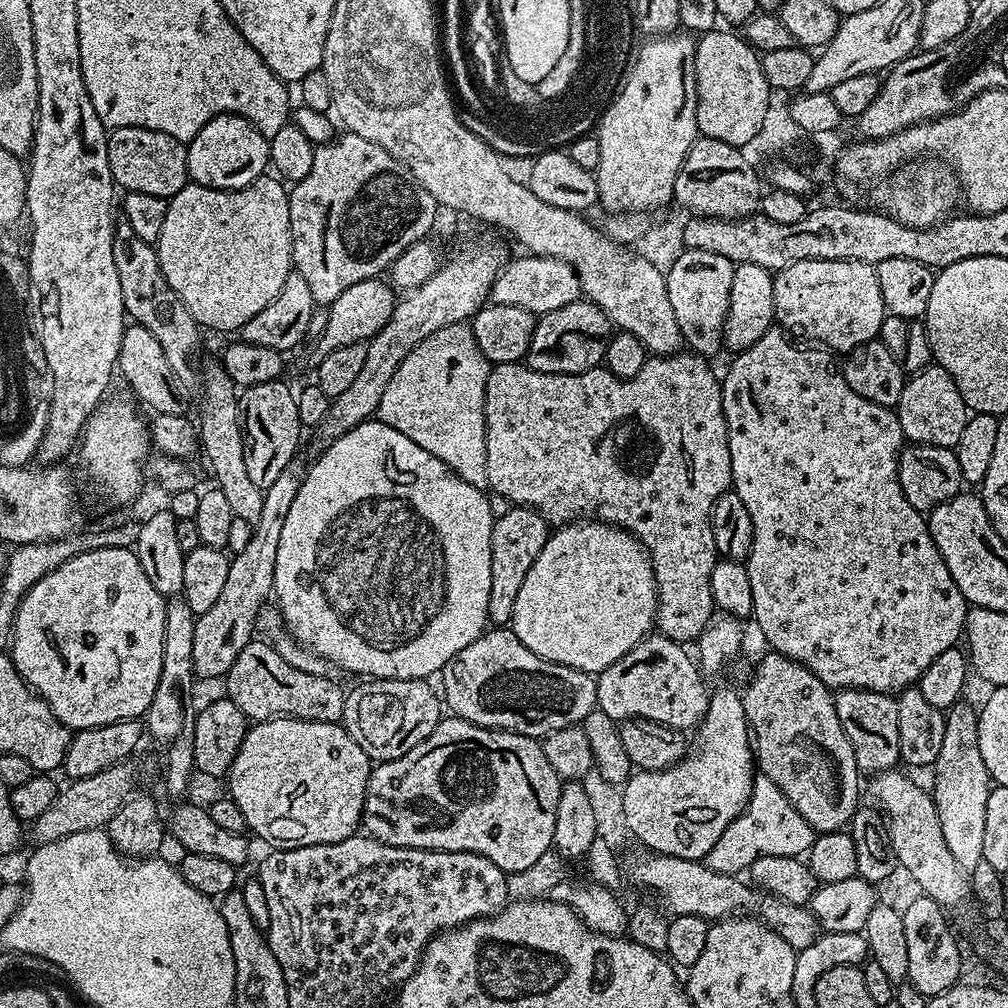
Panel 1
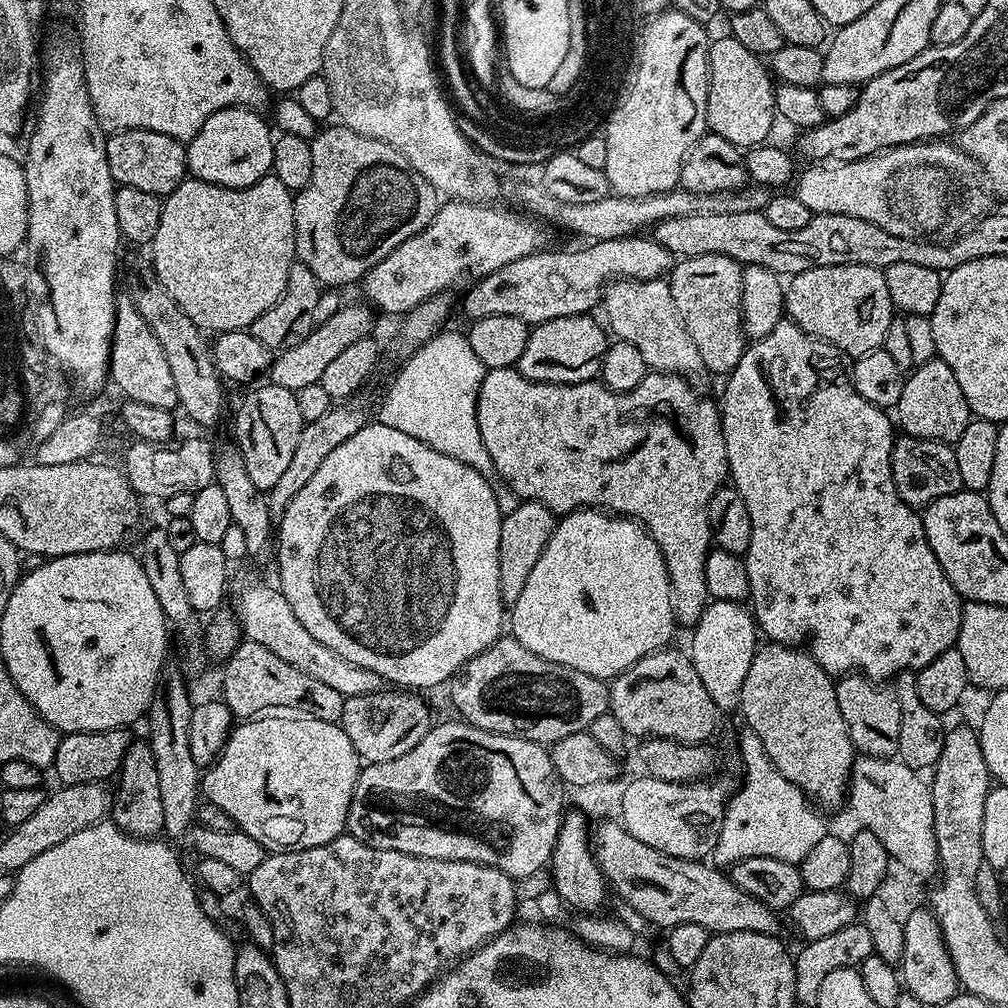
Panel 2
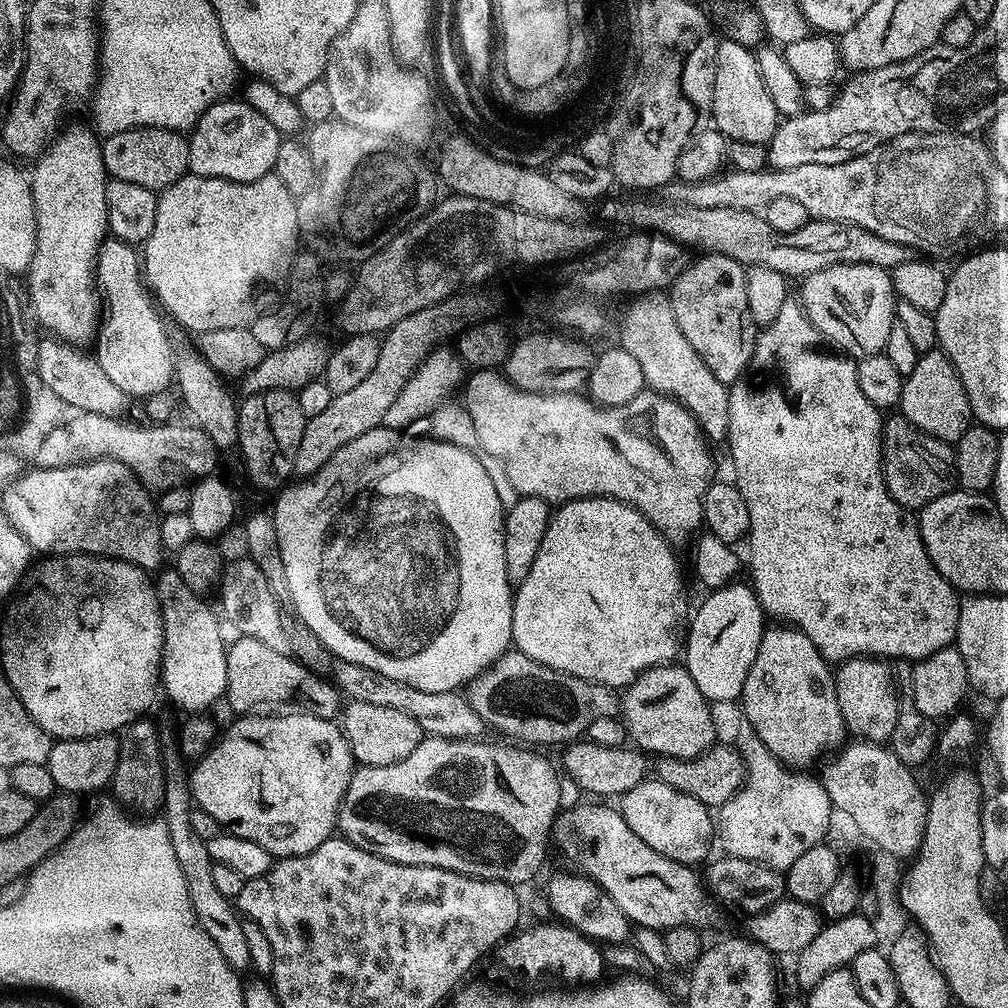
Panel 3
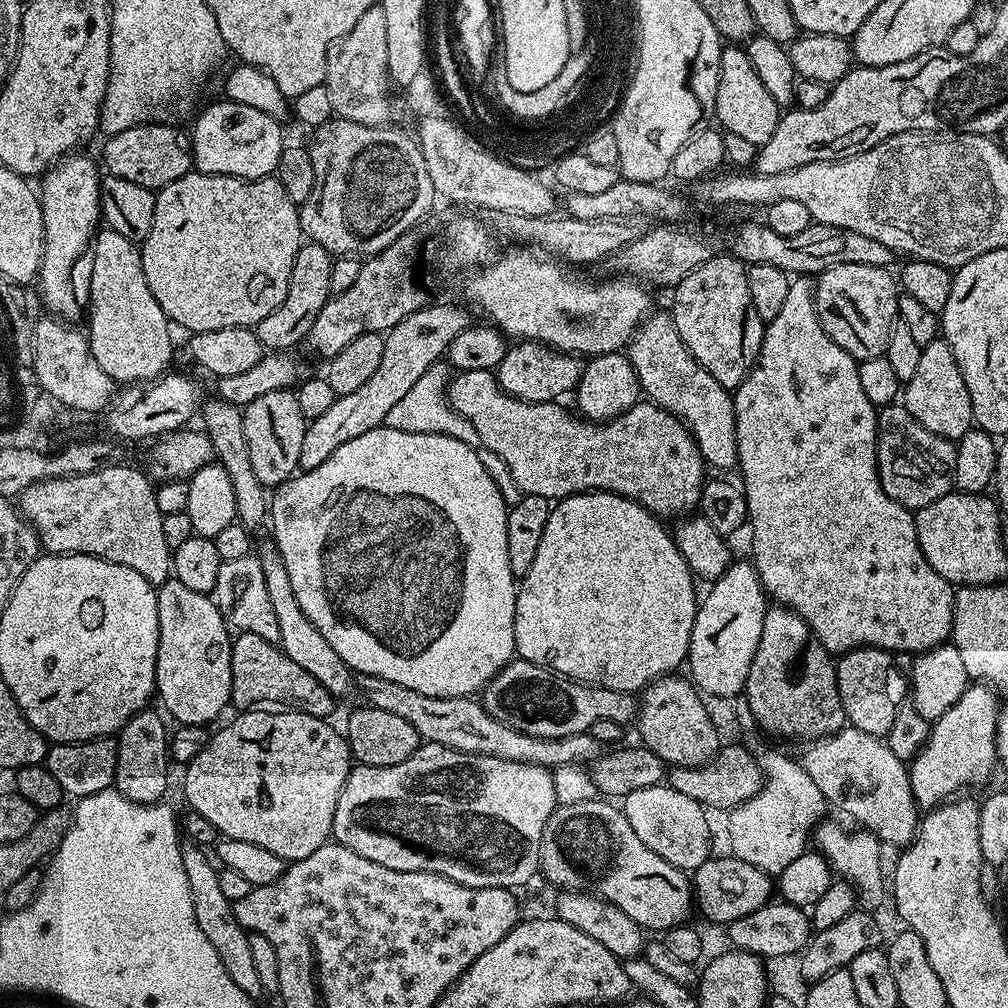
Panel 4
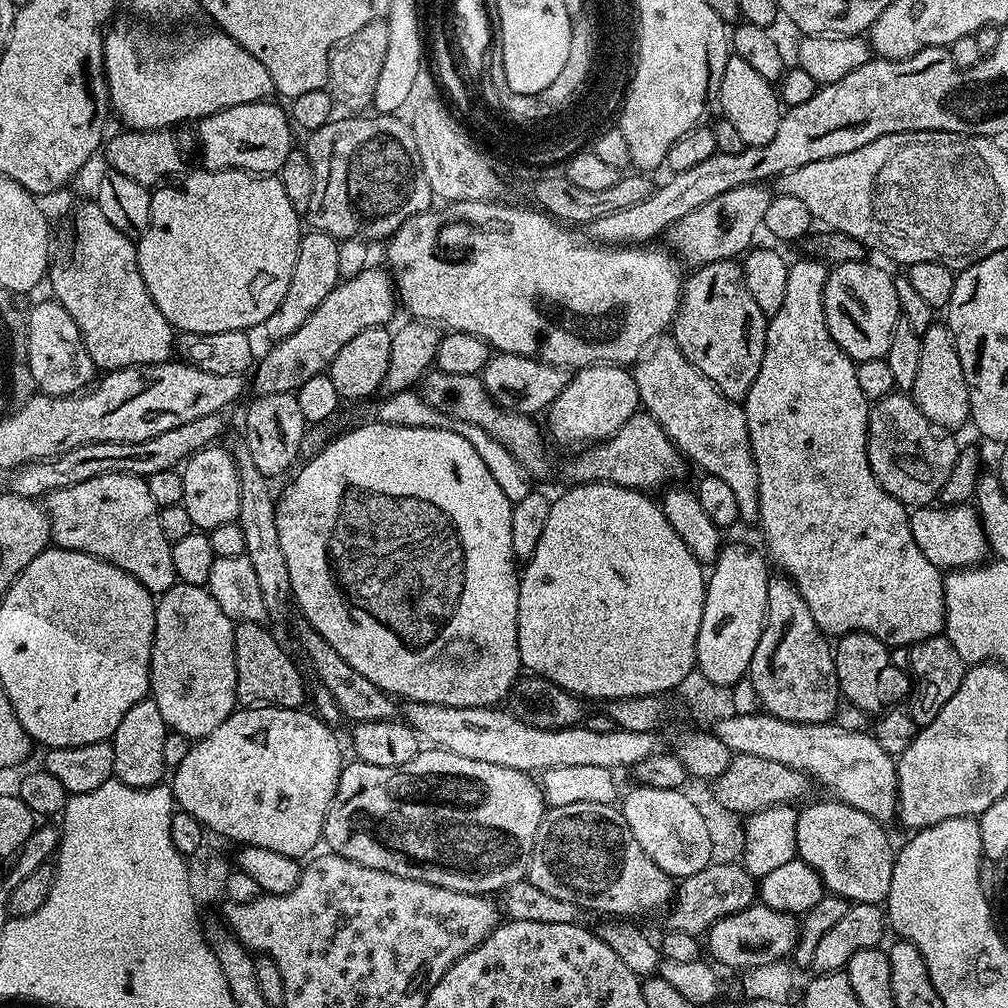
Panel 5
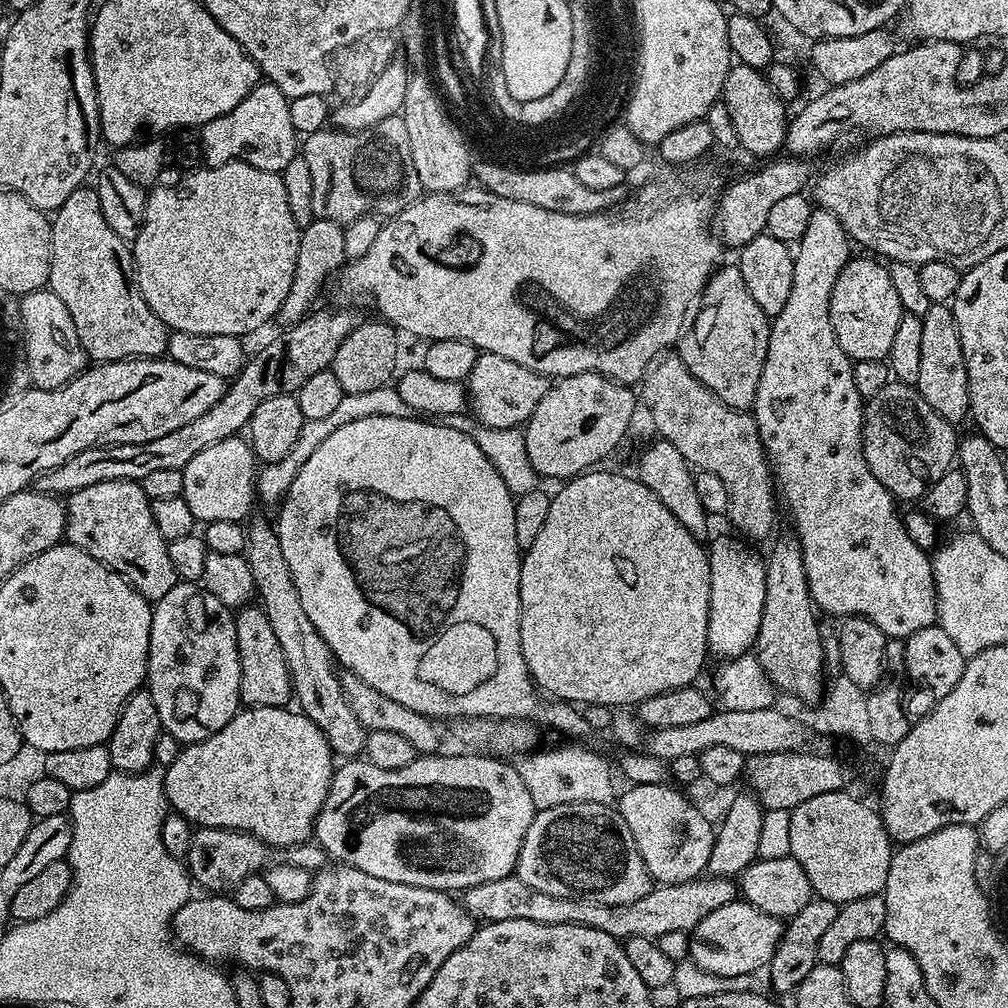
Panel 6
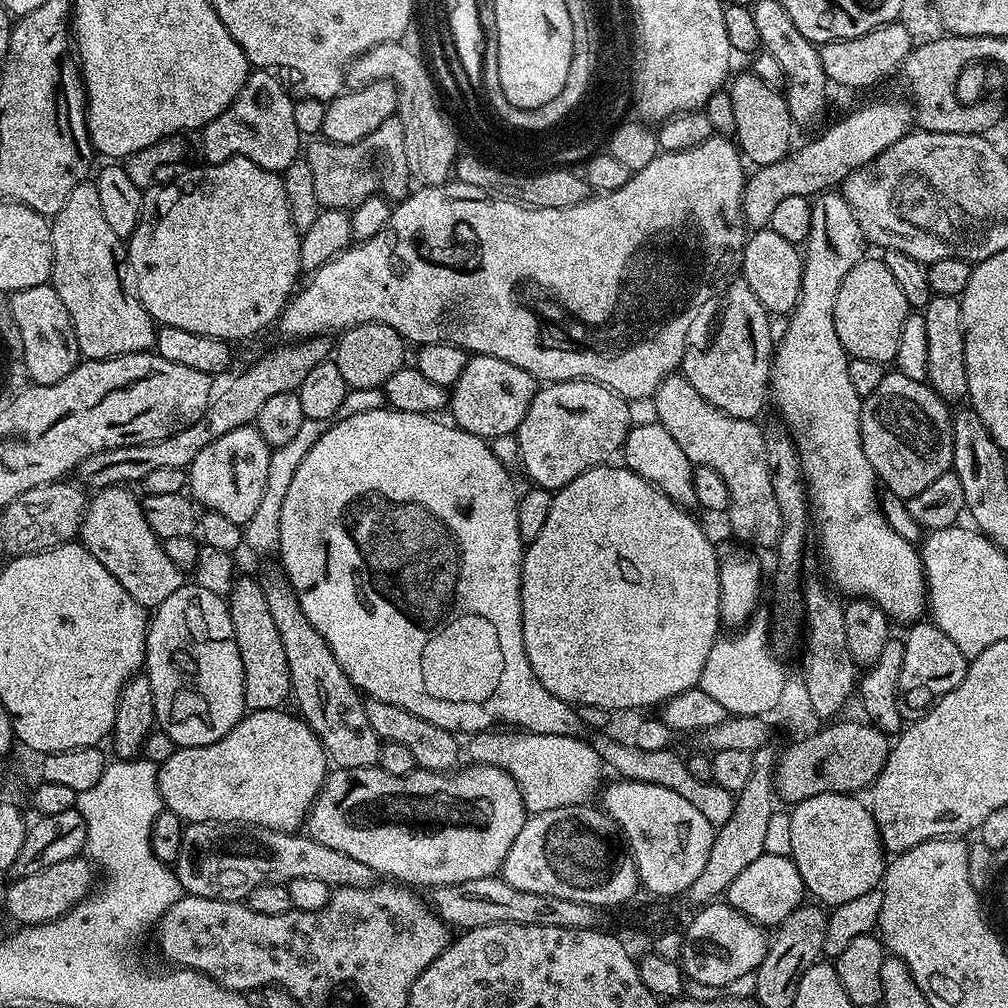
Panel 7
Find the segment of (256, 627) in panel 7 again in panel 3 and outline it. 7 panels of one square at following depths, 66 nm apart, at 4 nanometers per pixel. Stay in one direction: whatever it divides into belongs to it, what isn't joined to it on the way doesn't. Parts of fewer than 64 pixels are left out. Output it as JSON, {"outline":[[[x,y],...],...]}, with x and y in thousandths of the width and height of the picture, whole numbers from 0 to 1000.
{"outline":[[[238,631],[224,643],[224,695],[235,711],[308,708],[332,715],[339,706],[339,688],[328,674],[313,671],[306,663],[309,662],[291,650],[268,645],[256,633]]]}

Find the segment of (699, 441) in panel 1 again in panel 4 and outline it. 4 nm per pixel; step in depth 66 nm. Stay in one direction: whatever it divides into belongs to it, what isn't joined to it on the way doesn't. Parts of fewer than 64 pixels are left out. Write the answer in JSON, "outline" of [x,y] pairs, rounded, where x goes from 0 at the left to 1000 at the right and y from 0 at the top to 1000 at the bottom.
{"outline":[[[482,367],[452,369],[442,386],[448,406],[474,427],[479,443],[490,446],[510,470],[517,489],[537,492],[545,498],[572,492],[575,488],[608,488],[631,496],[652,514],[678,513],[694,499],[694,487],[700,479],[700,461],[686,429],[660,405],[646,399],[633,399],[618,413],[608,413],[598,419],[588,419],[570,408],[563,409],[559,400],[531,401],[510,395],[496,386],[491,372]]]}

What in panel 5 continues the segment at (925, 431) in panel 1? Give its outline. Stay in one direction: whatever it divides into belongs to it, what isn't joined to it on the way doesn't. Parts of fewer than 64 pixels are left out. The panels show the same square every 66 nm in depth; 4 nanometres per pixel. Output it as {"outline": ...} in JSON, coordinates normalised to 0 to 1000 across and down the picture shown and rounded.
{"outline":[[[927,319],[913,334],[915,352],[911,358],[911,375],[907,375],[907,383],[903,386],[906,399],[927,419],[932,425],[949,427],[962,417],[962,391],[958,383],[958,371],[954,371],[954,355],[950,355],[950,343],[946,343],[946,335],[939,320]]]}

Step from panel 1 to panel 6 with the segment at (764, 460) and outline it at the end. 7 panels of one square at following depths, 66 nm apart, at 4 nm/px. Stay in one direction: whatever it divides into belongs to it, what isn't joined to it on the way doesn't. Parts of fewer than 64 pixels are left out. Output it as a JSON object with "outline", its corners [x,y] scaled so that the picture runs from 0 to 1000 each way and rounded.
{"outline":[[[813,204],[807,205],[804,212],[804,224],[800,224],[800,232],[789,243],[786,259],[788,260],[788,280],[784,284],[784,296],[780,300],[776,312],[772,312],[765,318],[762,327],[762,346],[760,347],[760,359],[756,363],[756,375],[752,379],[752,391],[745,403],[745,410],[750,414],[752,431],[756,435],[758,448],[762,451],[766,466],[769,487],[776,497],[776,504],[782,507],[782,512],[786,515],[788,531],[796,546],[796,558],[800,563],[800,577],[804,581],[806,598],[810,600],[814,608],[821,611],[833,611],[832,613],[842,613],[845,611],[858,611],[875,625],[877,630],[882,633],[900,633],[911,625],[919,625],[930,618],[931,608],[929,606],[929,578],[925,568],[925,557],[922,549],[903,534],[899,526],[894,509],[889,509],[890,497],[881,489],[879,482],[867,474],[863,462],[857,453],[857,402],[859,400],[856,393],[851,391],[851,383],[847,383],[847,358],[831,343],[831,335],[827,331],[827,323],[823,319],[823,292],[827,288],[827,280],[831,280],[831,272],[841,262],[846,253],[846,239],[841,233],[841,229],[823,212],[823,208]]]}

